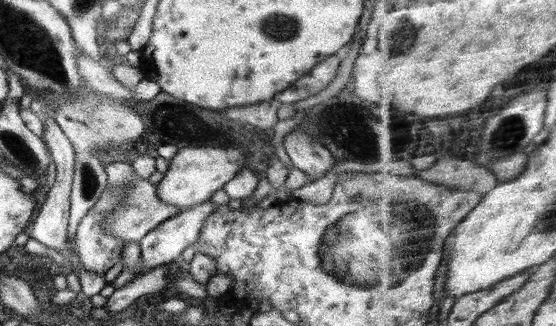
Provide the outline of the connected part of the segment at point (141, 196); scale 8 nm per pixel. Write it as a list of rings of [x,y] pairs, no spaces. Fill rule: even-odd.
[[[112,162],[105,166],[105,171],[108,175],[108,187],[111,191],[119,191],[120,201],[114,209],[110,210],[110,213],[104,213],[102,231],[115,240],[120,240],[124,245],[140,242],[151,229],[155,229],[165,219],[169,220],[173,215],[178,215],[180,211],[189,209],[161,204],[155,196],[156,185],[140,178],[135,168],[129,163]]]

